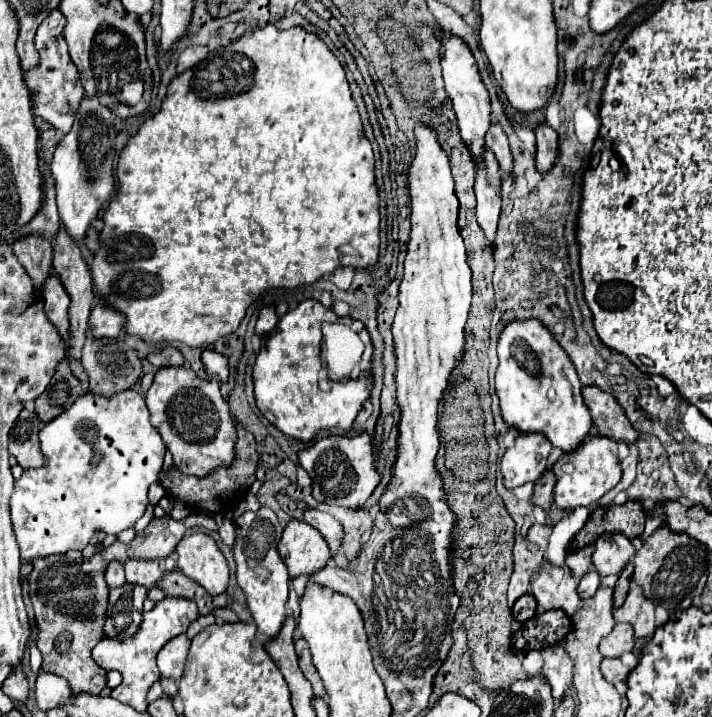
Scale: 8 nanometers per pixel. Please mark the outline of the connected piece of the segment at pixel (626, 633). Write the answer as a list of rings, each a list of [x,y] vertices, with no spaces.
[[[616,624],[614,630],[600,642],[600,652],[606,658],[618,658],[634,648],[634,630],[630,624]]]

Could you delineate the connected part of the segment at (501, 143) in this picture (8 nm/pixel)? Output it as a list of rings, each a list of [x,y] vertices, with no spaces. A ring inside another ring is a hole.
[[[492,124],[492,126],[490,126],[488,136],[486,136],[486,148],[494,152],[494,156],[496,156],[498,164],[500,164],[504,176],[514,174],[514,158],[512,158],[510,146],[508,146],[508,138],[506,138],[506,134],[502,132],[500,124]]]

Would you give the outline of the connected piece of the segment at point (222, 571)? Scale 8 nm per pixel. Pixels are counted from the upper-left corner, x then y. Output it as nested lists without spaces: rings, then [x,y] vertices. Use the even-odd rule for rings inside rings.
[[[196,532],[180,540],[176,546],[178,568],[200,586],[208,590],[208,594],[218,596],[226,592],[228,586],[228,562],[218,550],[216,542],[204,534]]]

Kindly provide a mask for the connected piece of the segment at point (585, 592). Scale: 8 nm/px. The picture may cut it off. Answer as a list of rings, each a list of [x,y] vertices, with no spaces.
[[[590,570],[578,584],[578,594],[582,600],[592,598],[596,594],[596,590],[600,588],[600,574],[596,570]]]

